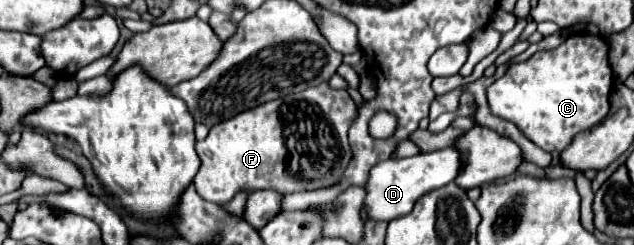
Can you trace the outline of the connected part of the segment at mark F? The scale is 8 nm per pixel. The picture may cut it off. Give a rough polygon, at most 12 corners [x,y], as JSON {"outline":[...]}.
{"outline":[[321,83],[213,125],[205,201],[337,185],[349,93]]}

